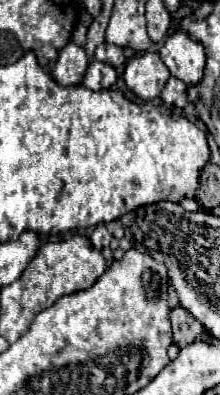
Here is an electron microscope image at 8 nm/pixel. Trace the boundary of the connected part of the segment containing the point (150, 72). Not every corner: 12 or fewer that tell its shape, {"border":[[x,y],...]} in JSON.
{"border":[[156,52],[126,64],[126,86],[142,100],[162,92],[170,72]]}

